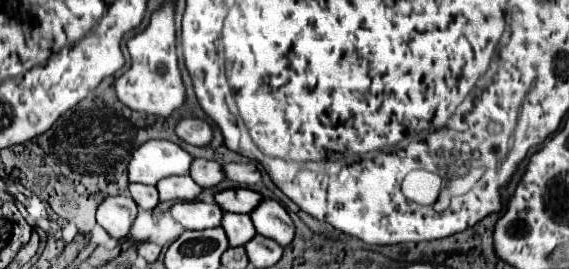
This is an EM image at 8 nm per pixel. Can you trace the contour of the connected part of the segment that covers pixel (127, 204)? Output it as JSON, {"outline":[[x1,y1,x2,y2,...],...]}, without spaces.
{"outline":[[110,196,98,206,96,220,112,238,126,238,136,214,138,206,130,196]]}

